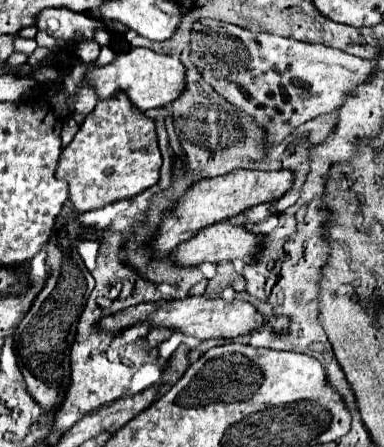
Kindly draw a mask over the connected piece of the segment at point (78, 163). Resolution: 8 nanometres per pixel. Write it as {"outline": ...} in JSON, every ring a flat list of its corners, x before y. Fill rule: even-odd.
{"outline":[[117,93,109,101,99,101,97,107,85,117,75,139,63,149,55,175,67,181,69,201,73,205,73,211,83,213,83,211,91,211,91,209,99,209,103,205,115,203,119,199,129,199,141,193,143,189,155,185,159,179,159,167,161,167,161,153,157,147,155,123,143,113,135,111,123,93]]}

